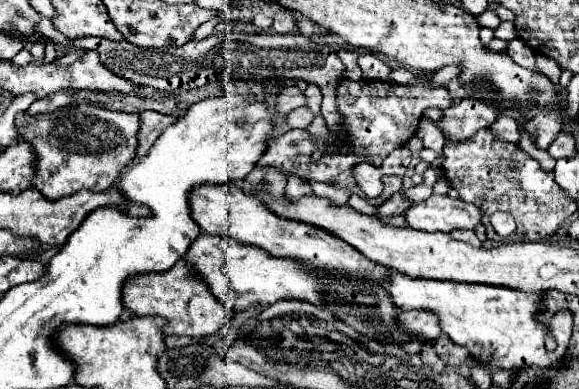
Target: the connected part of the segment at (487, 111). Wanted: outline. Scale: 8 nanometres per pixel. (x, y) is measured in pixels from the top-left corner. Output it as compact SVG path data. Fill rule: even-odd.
M466 96L460 102L456 102L450 108L450 114L442 116L442 120L438 120L436 126L448 140L462 142L466 138L472 138L478 130L490 126L498 118L496 112L498 108L494 108L494 104L476 96Z

